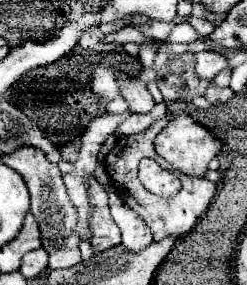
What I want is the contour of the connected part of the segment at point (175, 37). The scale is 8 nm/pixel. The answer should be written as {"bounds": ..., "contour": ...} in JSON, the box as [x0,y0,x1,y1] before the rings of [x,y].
{"bounds":[170,21,201,43],"contour":[[[186,21],[175,25],[170,33],[170,43],[190,43],[201,40],[197,31]]]}

